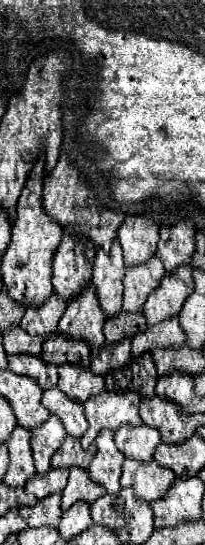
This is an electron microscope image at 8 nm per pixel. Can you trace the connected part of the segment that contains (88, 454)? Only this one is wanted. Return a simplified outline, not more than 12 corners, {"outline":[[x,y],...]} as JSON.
{"outline":[[66,437],[54,469],[82,467],[94,457],[94,449],[84,451],[80,439]]}

